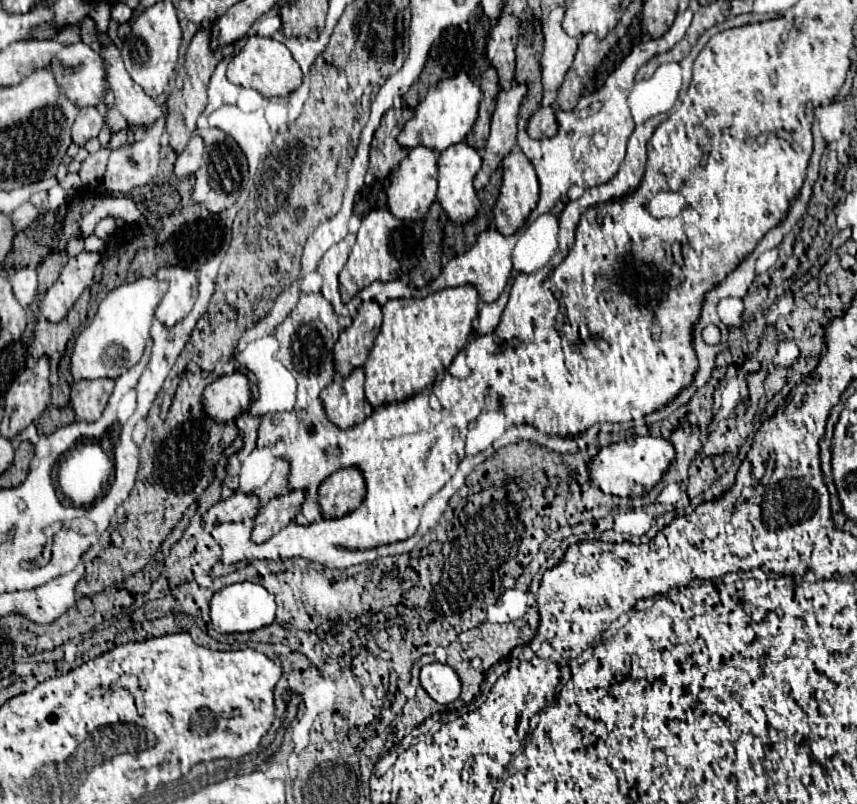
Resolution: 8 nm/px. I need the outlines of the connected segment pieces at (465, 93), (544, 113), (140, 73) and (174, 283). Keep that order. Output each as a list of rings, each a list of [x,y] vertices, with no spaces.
[[[465,72],[439,80],[435,86],[429,88],[427,96],[417,104],[415,116],[405,124],[401,134],[397,136],[401,146],[415,148],[415,146],[427,146],[437,152],[463,142],[469,130],[473,128],[473,122],[477,120],[477,108],[481,100],[481,88],[479,84]]]
[[[539,108],[531,118],[529,118],[529,126],[527,126],[527,134],[531,138],[551,138],[557,134],[557,118],[553,108]]]
[[[157,2],[157,4],[149,6],[147,10],[143,10],[133,20],[131,32],[127,34],[127,38],[123,42],[121,56],[123,56],[125,68],[131,74],[131,78],[151,98],[155,98],[155,96],[165,92],[165,86],[169,84],[169,80],[171,80],[171,76],[175,72],[181,38],[183,38],[181,36],[181,26],[179,26],[177,10],[175,10],[173,2]]]
[[[167,266],[157,272],[159,280],[169,282],[169,290],[157,306],[155,318],[159,318],[165,326],[173,326],[183,320],[197,298],[197,276],[193,270],[183,266]]]

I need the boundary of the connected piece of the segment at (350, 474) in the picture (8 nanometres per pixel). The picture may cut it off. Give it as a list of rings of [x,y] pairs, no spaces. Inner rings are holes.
[[[349,466],[333,472],[319,486],[319,504],[325,518],[339,518],[359,508],[365,498],[365,478],[359,468]]]

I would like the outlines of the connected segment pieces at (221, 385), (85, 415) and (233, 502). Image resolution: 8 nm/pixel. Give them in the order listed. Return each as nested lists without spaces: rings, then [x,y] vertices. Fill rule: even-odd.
[[[239,370],[217,378],[213,384],[205,388],[203,402],[205,412],[217,422],[239,418],[249,410],[251,404],[249,378]]]
[[[111,378],[75,382],[71,386],[71,406],[75,408],[77,420],[87,420],[87,422],[97,420],[107,406],[113,386],[115,380]]]
[[[235,492],[227,500],[213,504],[207,514],[203,516],[205,524],[219,524],[219,522],[243,522],[255,518],[259,512],[259,498],[255,494]]]

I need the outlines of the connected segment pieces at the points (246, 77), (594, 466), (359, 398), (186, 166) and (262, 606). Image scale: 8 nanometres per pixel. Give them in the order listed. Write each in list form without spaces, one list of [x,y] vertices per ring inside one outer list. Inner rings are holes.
[[[249,36],[245,46],[237,56],[231,58],[227,66],[227,78],[233,84],[249,86],[263,96],[287,96],[301,84],[301,68],[293,60],[289,48],[283,42],[277,42],[273,38],[263,38],[263,36]]]
[[[633,436],[609,446],[603,446],[589,462],[591,484],[601,488],[605,494],[639,498],[645,496],[667,472],[671,460],[675,458],[675,450],[671,442],[653,436]]]
[[[357,368],[347,378],[333,380],[321,392],[327,418],[343,430],[361,424],[373,412],[373,408],[365,400],[363,382],[365,382],[363,368]]]
[[[191,136],[185,150],[181,154],[177,154],[177,160],[175,160],[175,176],[177,178],[191,176],[191,174],[195,174],[199,170],[203,148],[205,148],[203,140],[199,136]]]
[[[253,582],[229,584],[219,592],[215,592],[211,598],[211,624],[221,634],[253,632],[273,624],[273,620],[275,620],[275,600],[261,584],[253,584]]]

